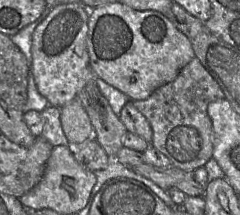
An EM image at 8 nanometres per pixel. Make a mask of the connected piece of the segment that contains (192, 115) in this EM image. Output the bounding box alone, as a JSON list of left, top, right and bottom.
[133,57,224,172]

